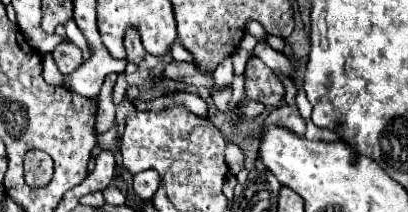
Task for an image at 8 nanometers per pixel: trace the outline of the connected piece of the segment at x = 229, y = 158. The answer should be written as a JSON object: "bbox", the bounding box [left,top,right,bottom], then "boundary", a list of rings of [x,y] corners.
{"bbox":[225,144,245,174],"boundary":[[[227,144],[227,148],[225,148],[225,162],[227,162],[227,166],[229,166],[229,172],[231,174],[237,174],[241,168],[243,168],[243,164],[245,164],[245,156],[243,156],[243,150],[239,148],[239,146],[235,146],[235,144]]]}

